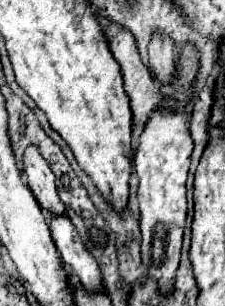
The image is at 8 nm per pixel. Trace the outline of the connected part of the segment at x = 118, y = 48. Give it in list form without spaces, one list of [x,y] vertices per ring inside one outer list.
[[[103,20],[101,22],[101,30],[107,38],[107,44],[109,44],[109,50],[113,54],[113,58],[117,60],[117,64],[121,66],[121,72],[123,72],[123,80],[125,80],[125,92],[131,100],[131,110],[133,110],[133,122],[137,126],[145,126],[147,120],[151,118],[151,114],[157,110],[157,106],[163,104],[165,100],[165,92],[163,88],[151,80],[151,74],[149,74],[149,68],[143,66],[141,62],[141,56],[139,56],[139,50],[137,50],[137,42],[135,42],[135,36],[123,26],[117,26],[115,22],[111,20]]]

